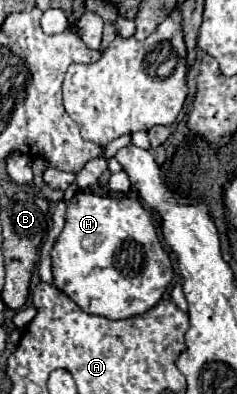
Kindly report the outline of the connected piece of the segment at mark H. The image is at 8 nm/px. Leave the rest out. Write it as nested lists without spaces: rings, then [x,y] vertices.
[[[73,196],[51,258],[53,284],[85,312],[113,320],[147,312],[161,300],[173,278],[173,266],[157,236],[151,212],[135,198]]]

